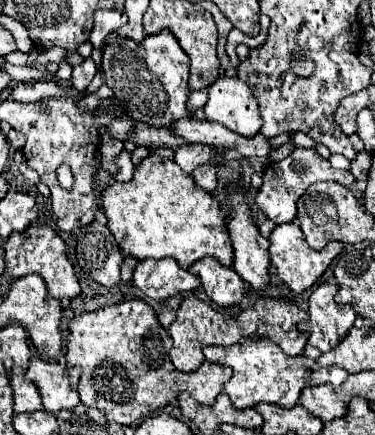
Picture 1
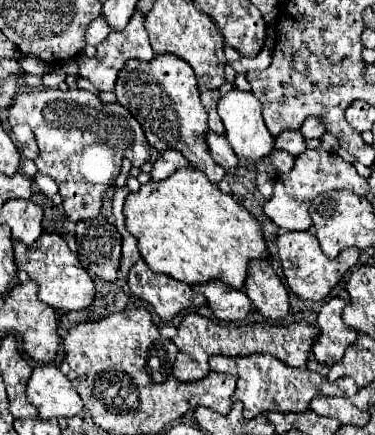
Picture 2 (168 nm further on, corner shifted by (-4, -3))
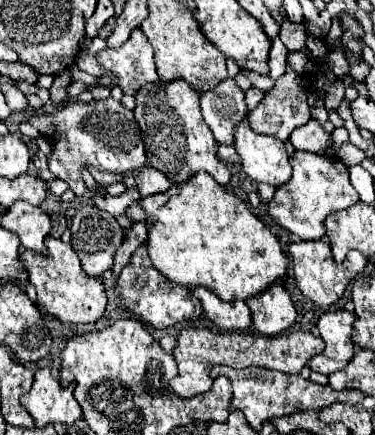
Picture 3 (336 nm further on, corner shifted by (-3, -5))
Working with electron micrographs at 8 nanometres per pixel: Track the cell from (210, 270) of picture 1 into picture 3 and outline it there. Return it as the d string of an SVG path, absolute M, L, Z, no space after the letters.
M192 288L192 294L202 302L206 318L210 318L222 330L246 330L252 326L250 308L244 300L222 302L212 290L208 288Z

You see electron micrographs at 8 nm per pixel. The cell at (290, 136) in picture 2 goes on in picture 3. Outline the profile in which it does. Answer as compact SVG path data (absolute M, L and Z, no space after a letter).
M310 120L308 124L296 128L290 134L290 142L296 150L304 150L304 152L320 152L330 144L330 134L326 134L320 126L318 120Z

